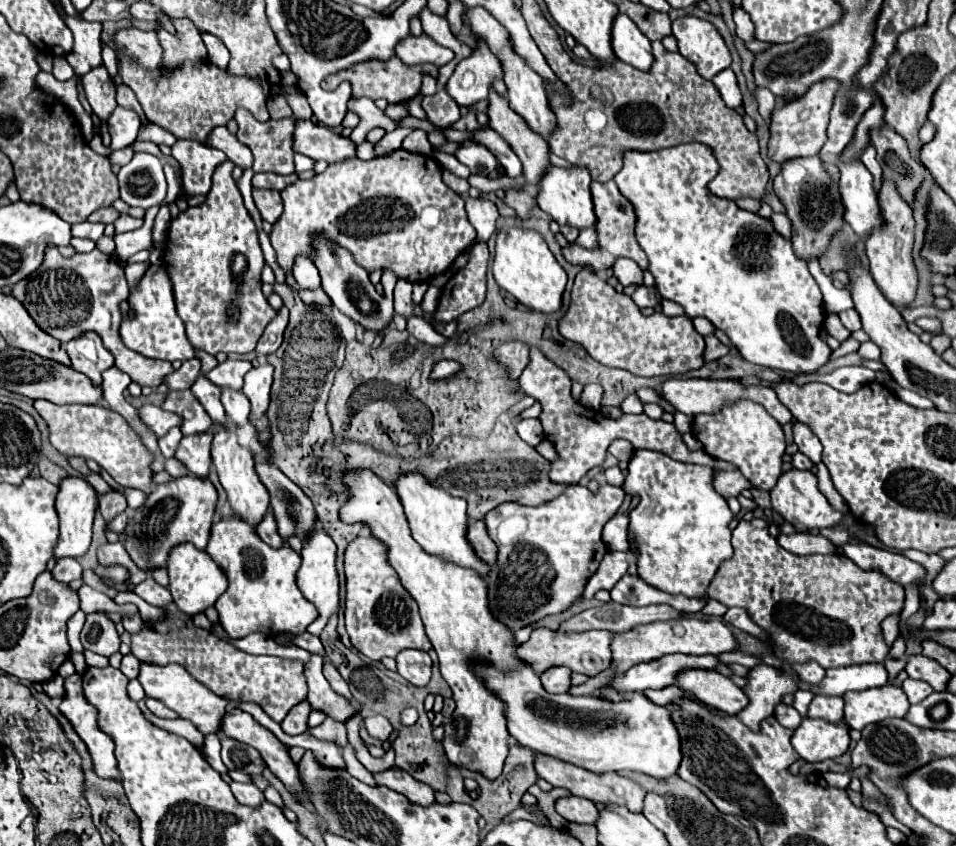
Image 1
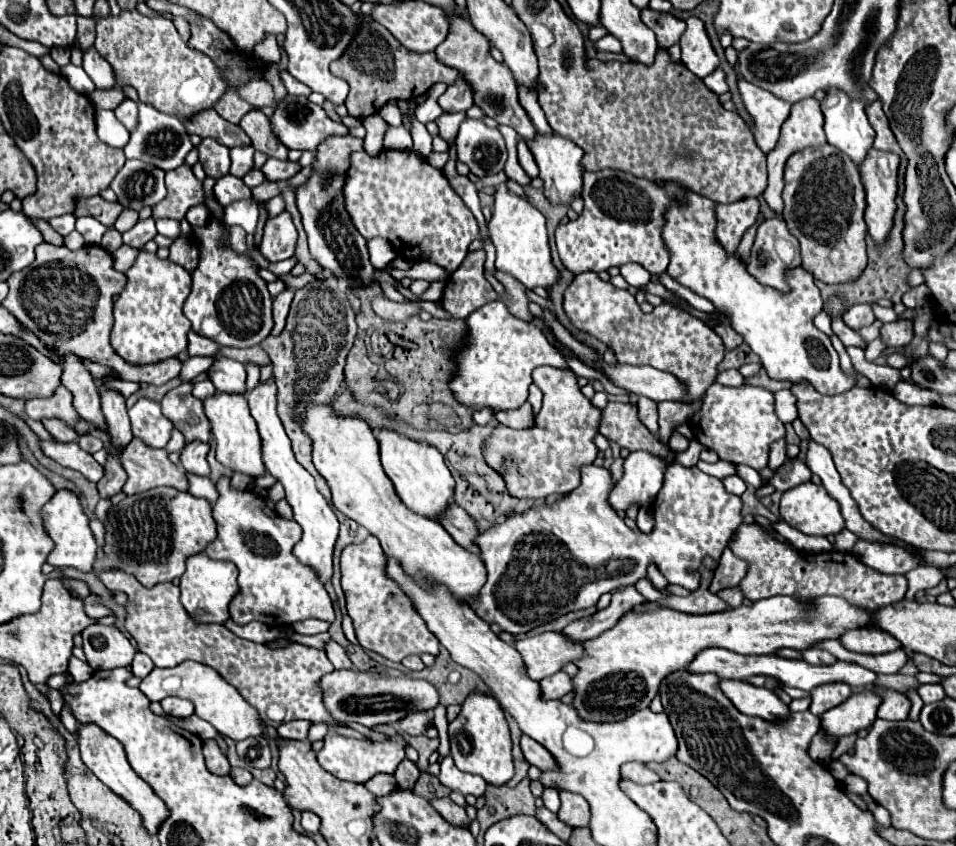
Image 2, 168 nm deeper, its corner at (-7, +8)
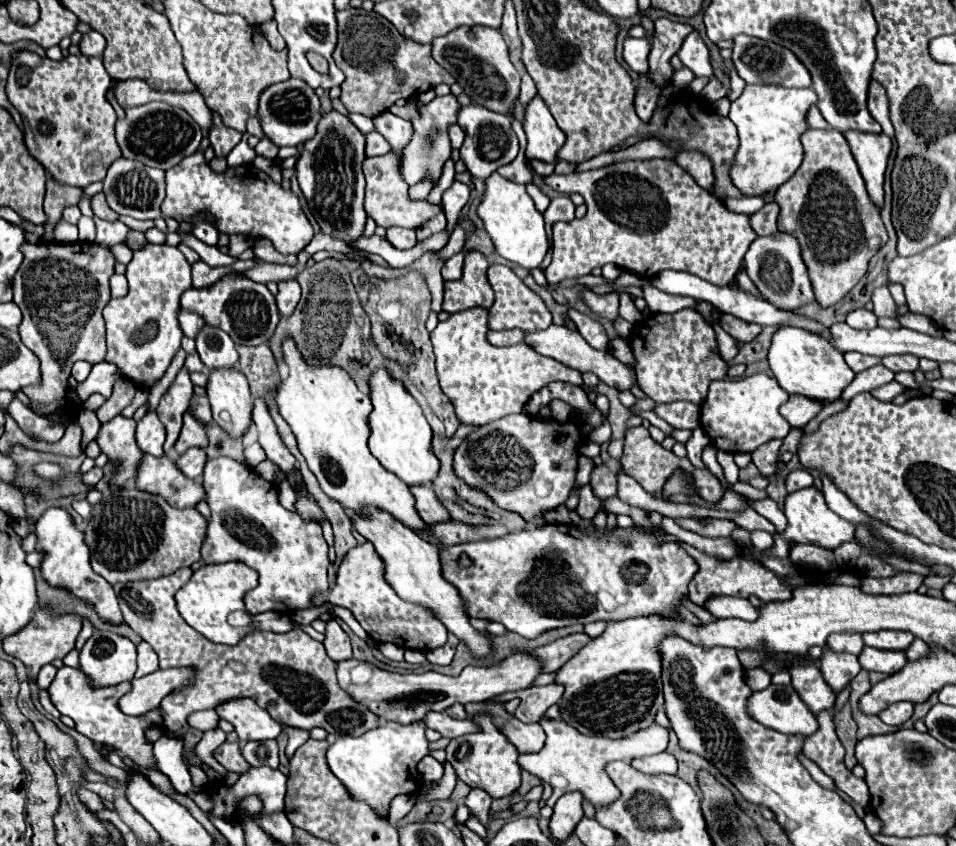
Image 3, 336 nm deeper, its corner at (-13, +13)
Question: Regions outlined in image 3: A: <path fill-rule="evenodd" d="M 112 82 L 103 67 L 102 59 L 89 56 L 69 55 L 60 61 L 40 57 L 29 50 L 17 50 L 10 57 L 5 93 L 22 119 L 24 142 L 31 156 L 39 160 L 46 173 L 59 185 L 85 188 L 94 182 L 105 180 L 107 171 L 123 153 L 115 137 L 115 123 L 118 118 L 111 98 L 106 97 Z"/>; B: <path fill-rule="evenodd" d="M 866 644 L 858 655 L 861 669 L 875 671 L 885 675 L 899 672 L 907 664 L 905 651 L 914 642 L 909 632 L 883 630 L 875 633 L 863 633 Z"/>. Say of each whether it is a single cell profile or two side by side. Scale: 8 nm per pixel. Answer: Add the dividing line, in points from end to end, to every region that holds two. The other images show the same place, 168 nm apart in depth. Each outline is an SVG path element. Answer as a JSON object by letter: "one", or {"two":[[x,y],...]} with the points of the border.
{"A":"one","B":{"two":[[865,645],[880,649],[902,649],[904,651]]}}

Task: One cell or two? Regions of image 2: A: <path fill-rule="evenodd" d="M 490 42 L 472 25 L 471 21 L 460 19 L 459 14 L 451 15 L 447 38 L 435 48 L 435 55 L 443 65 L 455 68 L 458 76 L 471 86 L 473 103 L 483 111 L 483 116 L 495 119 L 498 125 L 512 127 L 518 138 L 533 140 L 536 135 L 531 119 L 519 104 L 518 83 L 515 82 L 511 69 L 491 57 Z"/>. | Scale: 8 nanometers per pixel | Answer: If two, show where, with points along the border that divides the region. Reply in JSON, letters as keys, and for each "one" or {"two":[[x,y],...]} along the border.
{"A":"one"}

